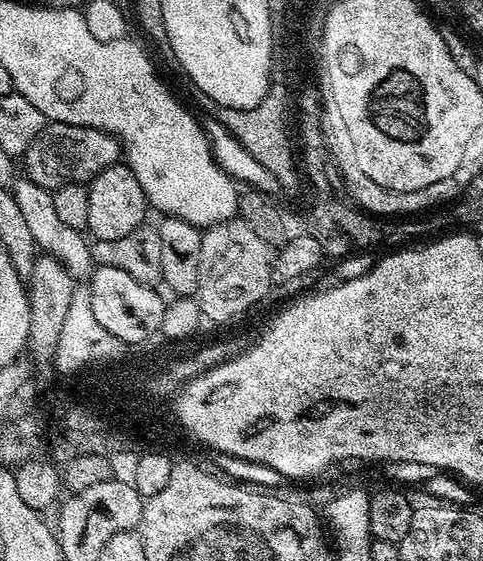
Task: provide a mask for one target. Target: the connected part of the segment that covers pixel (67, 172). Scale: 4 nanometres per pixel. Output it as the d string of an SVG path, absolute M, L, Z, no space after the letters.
M51 123L44 127L33 145L21 157L21 163L27 166L26 178L37 185L46 187L54 193L61 185L81 183L90 184L105 169L120 162L121 147L113 147L115 136L107 131L98 131L95 127L82 127L72 123Z

